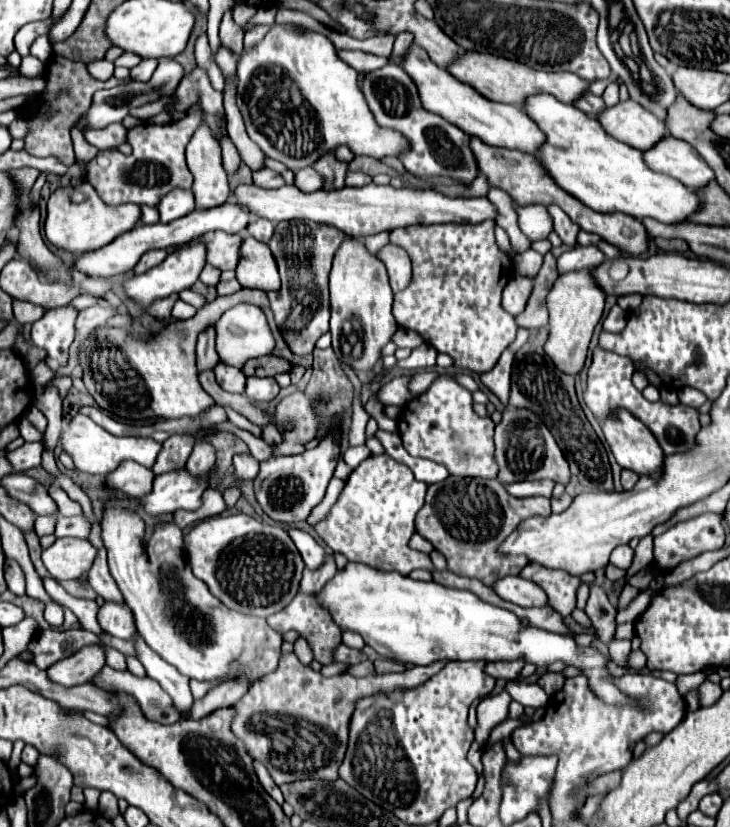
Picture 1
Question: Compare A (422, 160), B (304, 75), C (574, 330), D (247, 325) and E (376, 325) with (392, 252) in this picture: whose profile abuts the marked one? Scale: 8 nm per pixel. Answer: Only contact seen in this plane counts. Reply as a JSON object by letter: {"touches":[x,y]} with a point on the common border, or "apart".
{"A":"apart","B":"apart","C":"apart","D":"apart","E":{"touches":[386,272]}}

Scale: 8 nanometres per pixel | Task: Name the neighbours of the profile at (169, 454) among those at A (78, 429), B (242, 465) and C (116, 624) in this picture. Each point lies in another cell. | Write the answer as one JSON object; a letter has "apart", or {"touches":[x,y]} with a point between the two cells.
{"A":{"touches":[157,455]},"B":"apart","C":"apart"}

